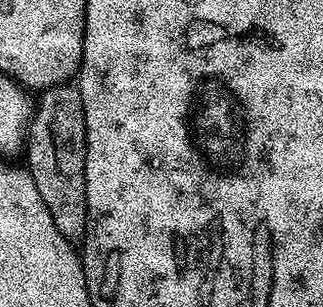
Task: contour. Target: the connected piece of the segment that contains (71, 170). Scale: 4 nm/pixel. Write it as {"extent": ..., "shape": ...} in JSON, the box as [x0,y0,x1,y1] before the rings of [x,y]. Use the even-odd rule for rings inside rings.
{"extent":[24,82,89,242],"shape":[[[66,82],[44,89],[36,97],[35,107],[31,112],[27,147],[24,149],[27,167],[39,194],[43,194],[43,202],[47,202],[47,210],[51,210],[51,218],[55,218],[55,226],[59,226],[59,234],[63,234],[74,242],[84,237],[89,226],[89,207],[87,206],[87,178],[85,177],[85,107],[80,87],[76,83]]]}

